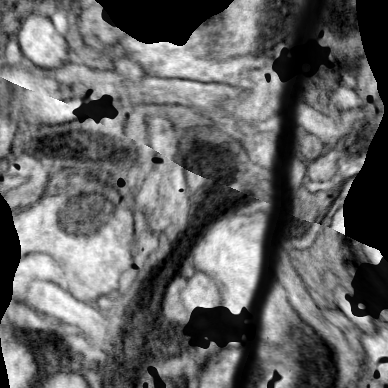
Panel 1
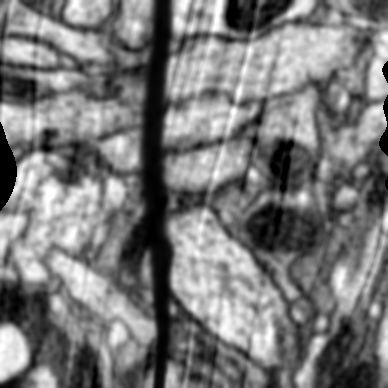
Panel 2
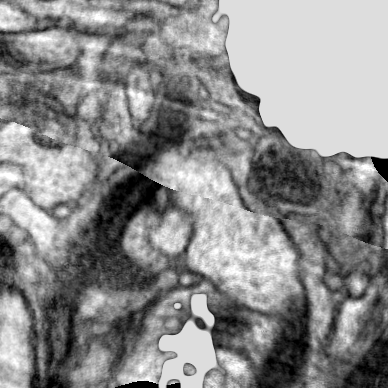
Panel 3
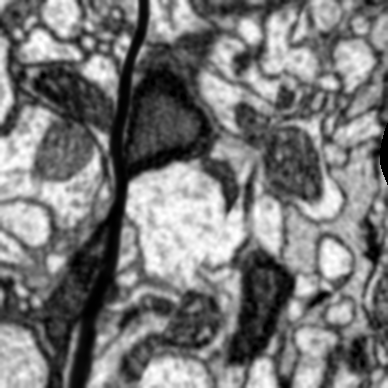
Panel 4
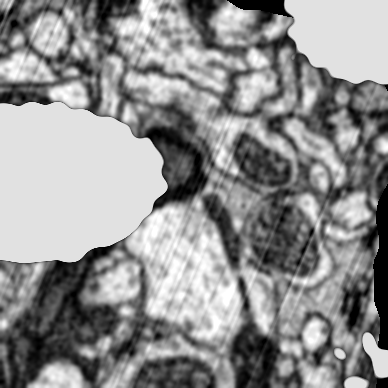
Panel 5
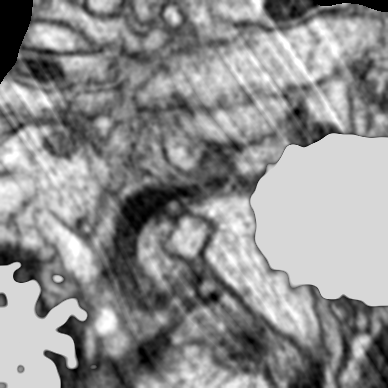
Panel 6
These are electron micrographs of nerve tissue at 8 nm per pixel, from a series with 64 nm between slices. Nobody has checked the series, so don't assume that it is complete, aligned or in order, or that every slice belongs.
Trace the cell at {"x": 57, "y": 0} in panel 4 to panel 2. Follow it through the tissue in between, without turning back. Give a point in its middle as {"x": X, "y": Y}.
{"x": 88, "y": 4}

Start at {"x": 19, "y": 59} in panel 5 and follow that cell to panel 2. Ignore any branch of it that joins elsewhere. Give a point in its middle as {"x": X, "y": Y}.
{"x": 20, "y": 51}

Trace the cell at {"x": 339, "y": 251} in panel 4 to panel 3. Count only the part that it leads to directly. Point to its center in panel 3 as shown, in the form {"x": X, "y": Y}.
{"x": 358, "y": 282}

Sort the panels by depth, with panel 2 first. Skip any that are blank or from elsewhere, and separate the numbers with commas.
2, 6, 3, 1, 5, 4

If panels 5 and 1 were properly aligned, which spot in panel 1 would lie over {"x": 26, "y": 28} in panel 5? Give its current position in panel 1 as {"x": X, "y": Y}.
{"x": 16, "y": 39}

